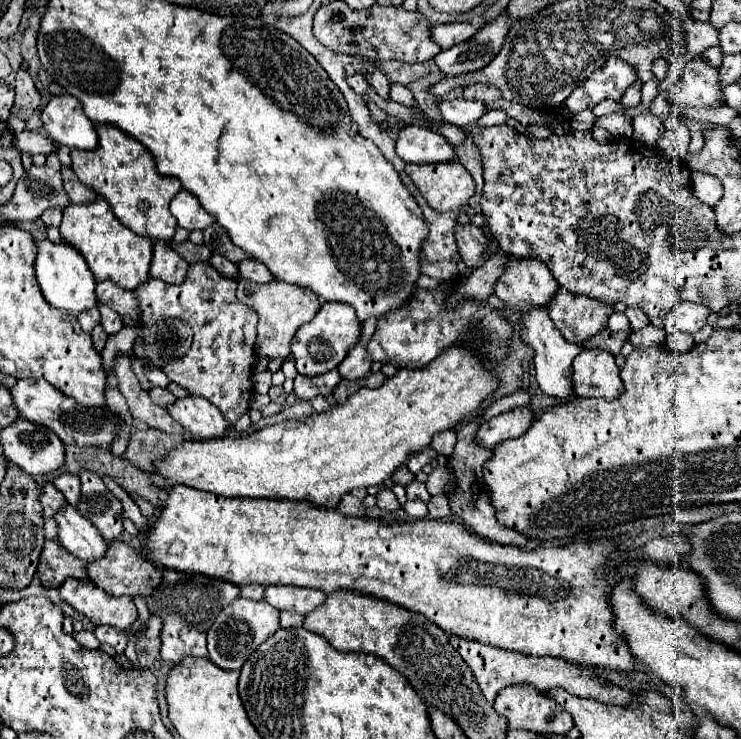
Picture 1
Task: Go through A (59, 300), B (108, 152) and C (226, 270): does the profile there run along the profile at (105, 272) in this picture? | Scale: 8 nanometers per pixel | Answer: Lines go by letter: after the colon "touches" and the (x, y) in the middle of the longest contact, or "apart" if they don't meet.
A: touches (82, 258)
B: touches (122, 223)
C: apart

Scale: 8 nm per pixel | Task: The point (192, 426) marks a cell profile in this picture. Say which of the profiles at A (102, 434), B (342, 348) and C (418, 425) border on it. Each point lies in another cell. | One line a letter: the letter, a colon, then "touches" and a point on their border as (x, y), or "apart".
A: apart
B: apart
C: touches (207, 438)

